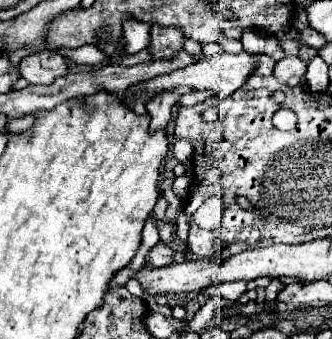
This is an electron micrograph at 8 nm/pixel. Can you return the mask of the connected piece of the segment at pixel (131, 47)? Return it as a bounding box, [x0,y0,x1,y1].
[123,19,151,55]

